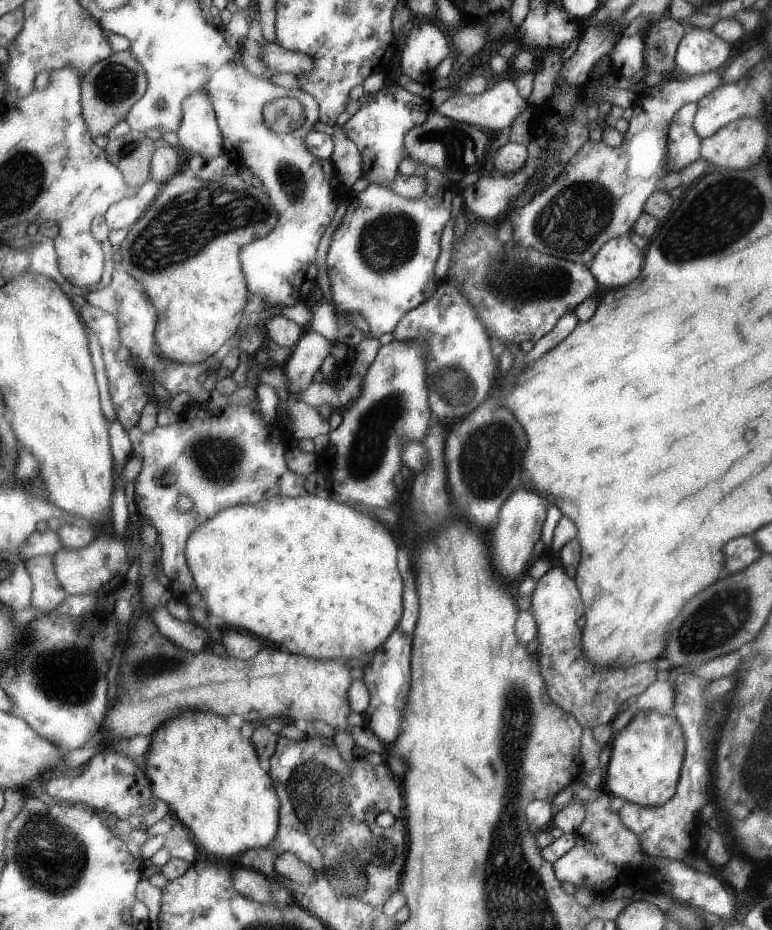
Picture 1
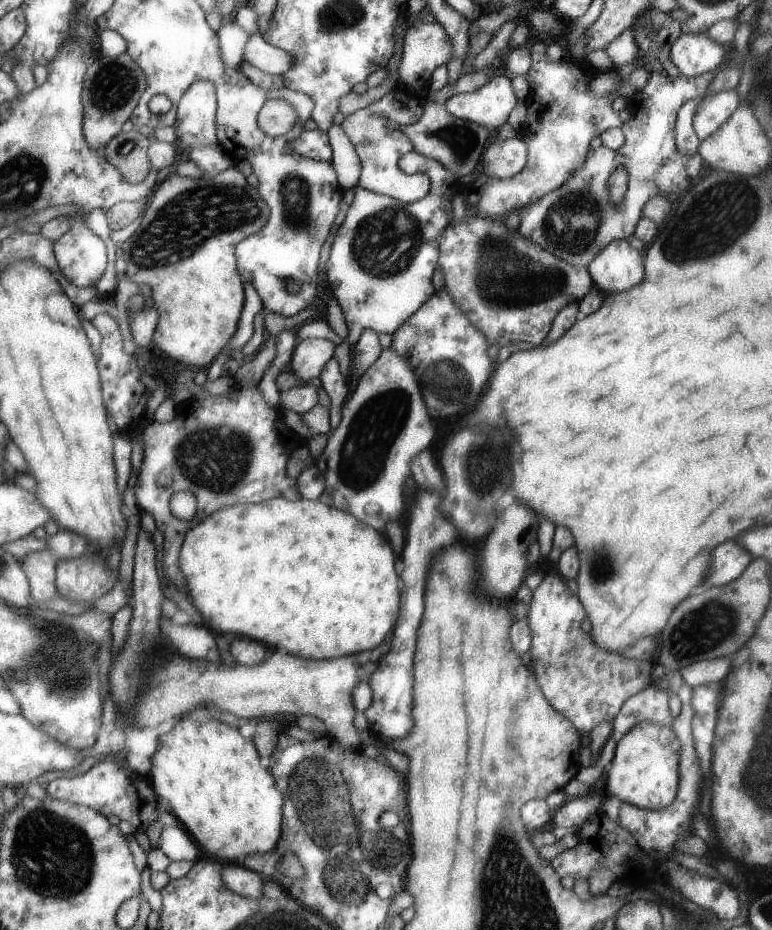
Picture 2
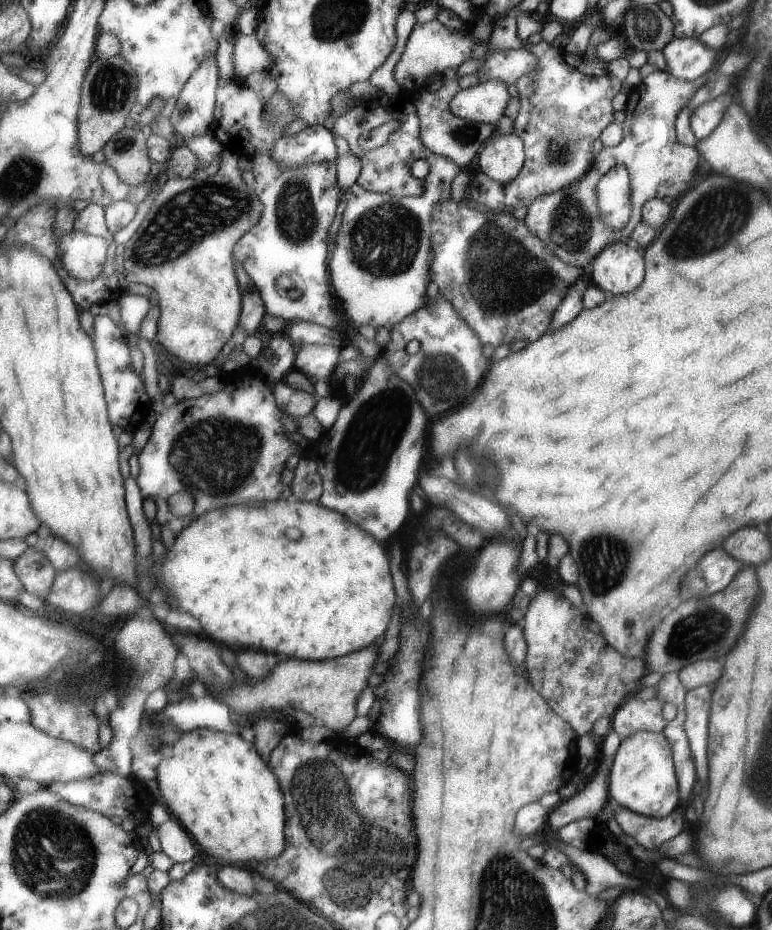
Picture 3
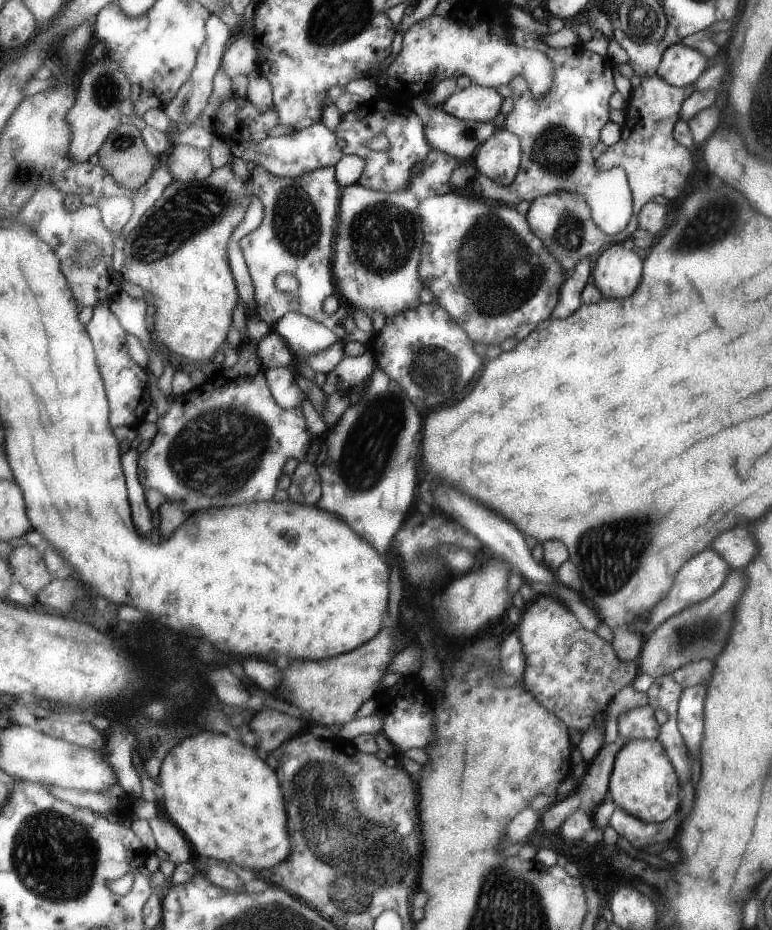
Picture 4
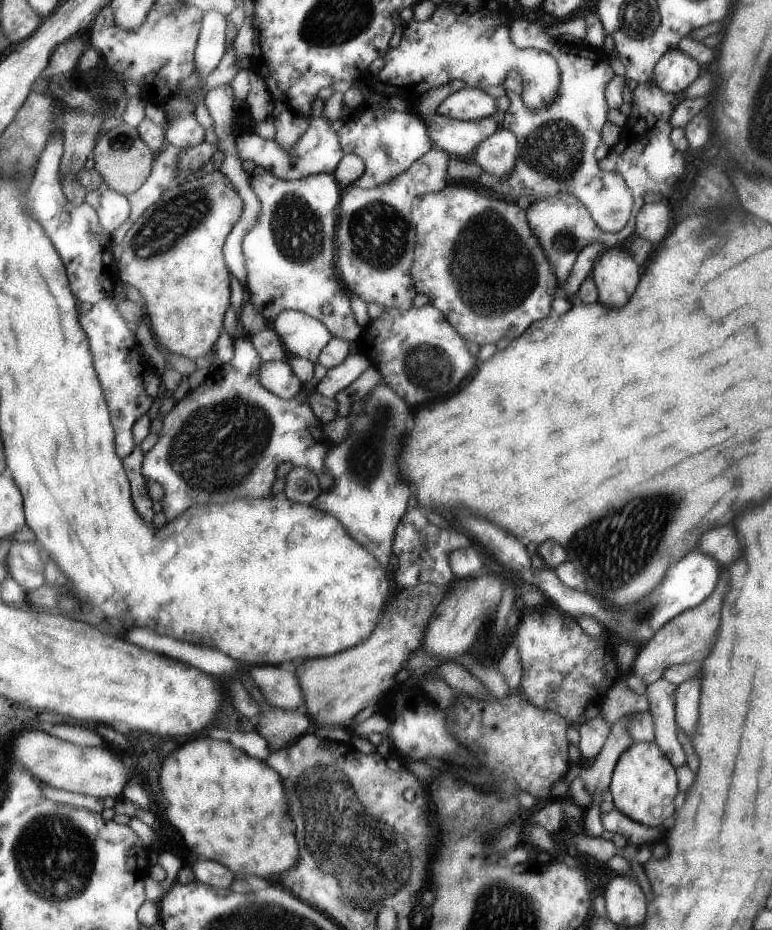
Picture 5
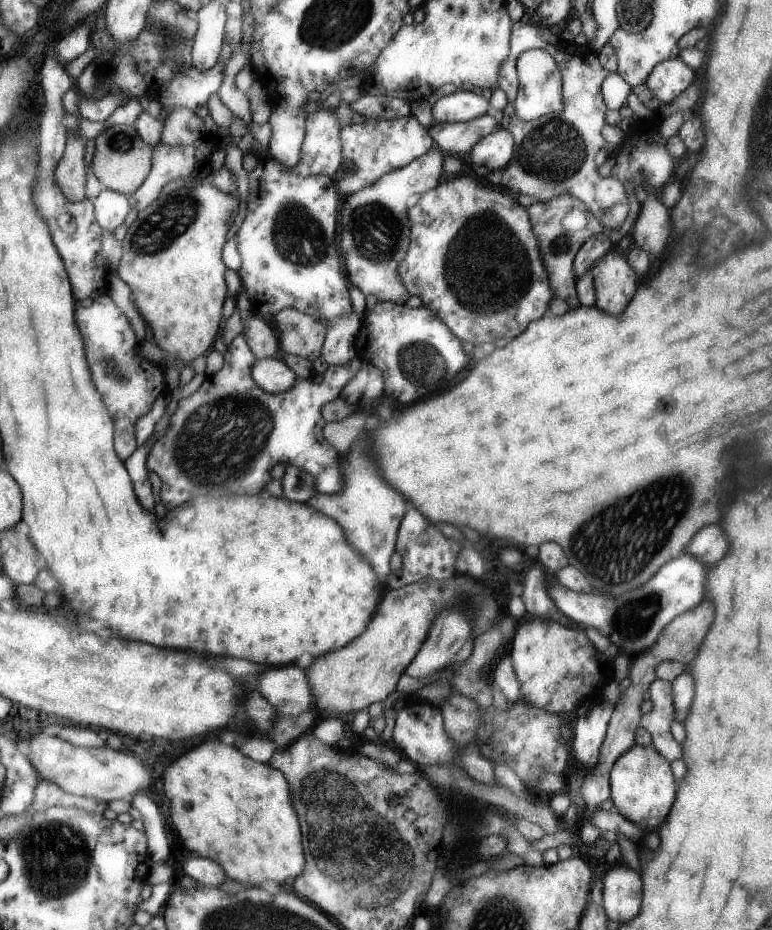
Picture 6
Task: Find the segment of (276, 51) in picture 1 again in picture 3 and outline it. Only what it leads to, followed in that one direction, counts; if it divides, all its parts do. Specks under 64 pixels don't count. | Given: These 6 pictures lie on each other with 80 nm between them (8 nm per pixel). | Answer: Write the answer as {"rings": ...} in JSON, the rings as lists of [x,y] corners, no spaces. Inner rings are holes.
{"rings":[[[256,34],[240,35],[235,42],[235,74],[239,80],[245,80],[255,72],[273,69],[273,56],[259,42]]]}

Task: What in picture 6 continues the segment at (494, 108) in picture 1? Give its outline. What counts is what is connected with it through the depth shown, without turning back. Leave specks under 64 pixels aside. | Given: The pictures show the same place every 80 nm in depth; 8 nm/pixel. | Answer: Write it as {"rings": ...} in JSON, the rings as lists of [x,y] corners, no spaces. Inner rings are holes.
{"rings":[[[457,89],[451,94],[444,95],[432,105],[433,122],[456,123],[480,117],[492,112],[489,100],[473,91]]]}

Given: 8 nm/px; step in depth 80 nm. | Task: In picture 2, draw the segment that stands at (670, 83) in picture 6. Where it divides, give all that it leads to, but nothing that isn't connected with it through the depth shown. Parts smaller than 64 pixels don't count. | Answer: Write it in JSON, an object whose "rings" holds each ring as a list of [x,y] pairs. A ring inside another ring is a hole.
{"rings":[[[706,32],[681,33],[669,51],[669,60],[683,77],[716,71],[723,56],[725,48],[711,40]]]}

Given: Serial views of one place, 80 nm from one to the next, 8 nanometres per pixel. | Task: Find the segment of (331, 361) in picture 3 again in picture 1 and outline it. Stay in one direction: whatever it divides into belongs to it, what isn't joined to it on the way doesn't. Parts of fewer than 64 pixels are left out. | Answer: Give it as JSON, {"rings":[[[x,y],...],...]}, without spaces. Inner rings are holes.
{"rings":[[[306,330],[304,335],[299,339],[299,342],[289,354],[287,360],[284,362],[284,373],[288,378],[288,385],[286,386],[290,396],[294,397],[298,393],[302,393],[308,386],[311,386],[315,380],[313,376],[319,372],[323,360],[331,354],[333,343],[325,338],[321,333]]]}

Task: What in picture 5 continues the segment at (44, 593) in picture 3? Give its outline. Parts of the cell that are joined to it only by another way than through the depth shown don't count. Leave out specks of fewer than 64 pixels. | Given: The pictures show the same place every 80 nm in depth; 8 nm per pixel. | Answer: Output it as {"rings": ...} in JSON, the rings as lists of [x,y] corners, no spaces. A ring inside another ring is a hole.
{"rings":[[[15,540],[9,544],[6,564],[9,574],[25,590],[34,591],[46,584],[46,566],[36,541],[23,543]]]}

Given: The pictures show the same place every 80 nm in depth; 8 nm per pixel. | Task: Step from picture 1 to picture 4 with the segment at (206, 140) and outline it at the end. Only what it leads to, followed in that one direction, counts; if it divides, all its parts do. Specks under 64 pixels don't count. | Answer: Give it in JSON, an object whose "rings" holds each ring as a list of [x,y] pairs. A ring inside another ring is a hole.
{"rings":[[[211,12],[211,16],[207,20],[207,38],[205,43],[199,50],[196,70],[190,73],[190,84],[180,90],[176,98],[164,109],[170,120],[173,120],[179,127],[191,126],[191,124],[199,123],[199,118],[203,112],[208,112],[209,98],[213,94],[214,81],[220,67],[223,65],[226,50],[232,42],[232,29]]]}

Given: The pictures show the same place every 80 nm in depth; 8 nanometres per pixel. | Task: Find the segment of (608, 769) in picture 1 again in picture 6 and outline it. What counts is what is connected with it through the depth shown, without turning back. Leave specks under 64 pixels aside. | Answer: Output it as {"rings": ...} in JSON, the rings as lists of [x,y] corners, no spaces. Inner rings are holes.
{"rings":[[[634,744],[621,754],[608,774],[614,811],[640,827],[659,826],[673,804],[677,788],[667,760],[652,744],[645,746]]]}

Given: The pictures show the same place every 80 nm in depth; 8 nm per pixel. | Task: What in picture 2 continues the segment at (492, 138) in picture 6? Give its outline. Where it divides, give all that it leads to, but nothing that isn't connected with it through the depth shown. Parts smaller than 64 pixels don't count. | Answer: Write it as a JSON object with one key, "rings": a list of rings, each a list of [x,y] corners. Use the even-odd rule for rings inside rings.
{"rings":[[[517,137],[490,142],[484,150],[482,172],[491,178],[504,179],[519,173],[527,164],[527,144]]]}

